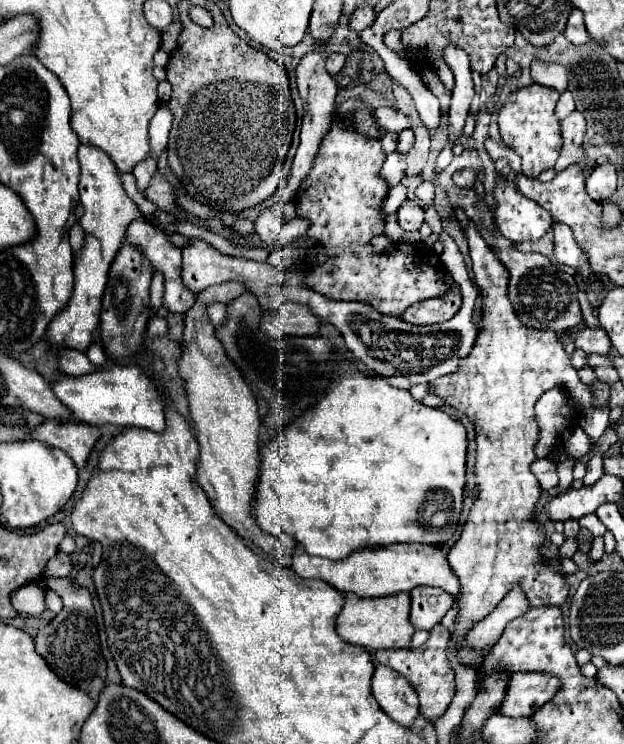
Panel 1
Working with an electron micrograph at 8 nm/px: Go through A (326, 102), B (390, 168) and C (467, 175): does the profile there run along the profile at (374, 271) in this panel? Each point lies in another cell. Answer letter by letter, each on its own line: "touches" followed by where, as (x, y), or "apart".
A: touches (313, 159)
B: touches (380, 175)
C: apart

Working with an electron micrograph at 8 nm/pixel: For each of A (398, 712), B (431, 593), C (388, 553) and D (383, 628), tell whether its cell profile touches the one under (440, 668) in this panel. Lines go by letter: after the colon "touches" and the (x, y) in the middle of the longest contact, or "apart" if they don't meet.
A: touches (406, 680)
B: touches (433, 626)
C: touches (445, 628)
D: touches (393, 648)

